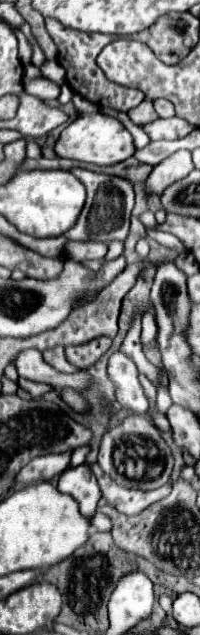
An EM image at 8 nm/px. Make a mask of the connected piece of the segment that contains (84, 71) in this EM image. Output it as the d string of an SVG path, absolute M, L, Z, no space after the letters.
M46 18L46 30L58 46L58 62L66 70L66 84L72 88L74 94L78 94L98 106L110 106L120 112L128 112L130 108L138 106L144 100L144 94L140 90L132 90L132 88L110 82L96 64L96 56L100 54L100 50L114 40L112 34L86 34L86 32L80 32L74 28L66 28L54 18Z

